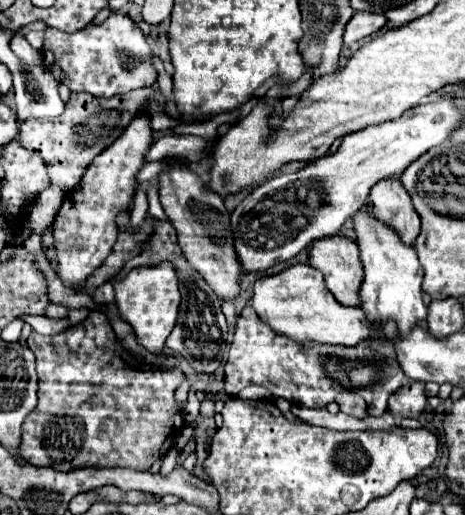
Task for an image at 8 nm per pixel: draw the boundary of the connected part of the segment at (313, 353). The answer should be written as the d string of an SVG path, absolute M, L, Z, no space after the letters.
M247 305L237 319L235 337L229 349L229 359L225 363L225 391L227 395L235 397L241 389L249 385L261 385L269 389L271 395L275 397L293 399L293 387L327 377L325 365L321 361L321 357L327 355L339 355L339 353L333 351L331 345L321 345L315 341L297 343L277 335L275 331L269 331L269 327L263 321L259 321L255 309Z

